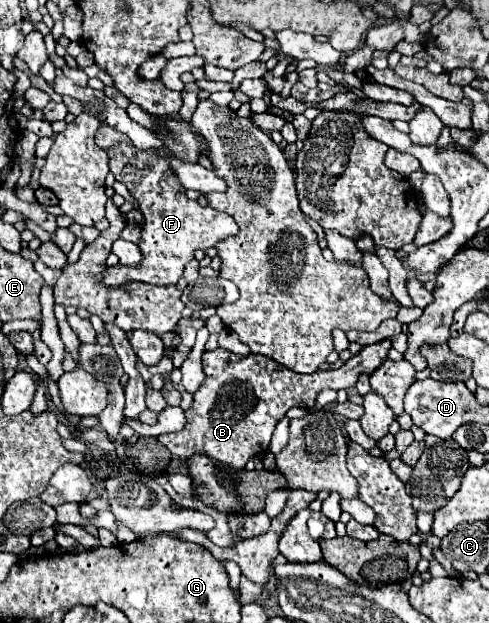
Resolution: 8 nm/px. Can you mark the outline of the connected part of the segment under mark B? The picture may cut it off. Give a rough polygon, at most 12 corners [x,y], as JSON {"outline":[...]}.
{"outline":[[392,341],[340,369],[294,373],[272,357],[206,351],[186,427],[158,435],[224,471],[268,451],[290,407],[372,375]]}

